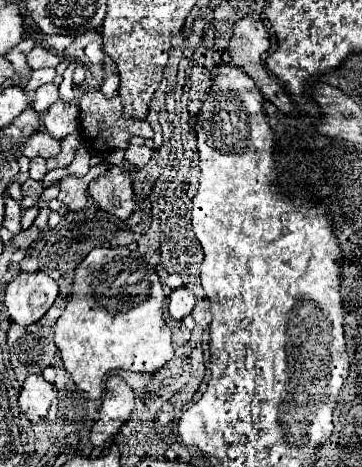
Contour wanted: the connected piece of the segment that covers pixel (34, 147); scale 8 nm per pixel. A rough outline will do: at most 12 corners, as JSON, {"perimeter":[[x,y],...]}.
{"perimeter":[[44,129],[22,147],[22,155],[50,159],[60,153],[60,141]]}

